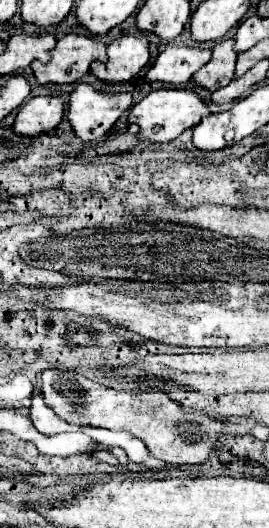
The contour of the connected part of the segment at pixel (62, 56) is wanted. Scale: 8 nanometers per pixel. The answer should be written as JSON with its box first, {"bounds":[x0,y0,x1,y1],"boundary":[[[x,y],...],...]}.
{"bounds":[30,33,106,85],"boundary":[[[70,33],[56,43],[48,65],[34,61],[30,67],[36,83],[66,85],[80,81],[80,77],[88,73],[92,61],[106,61],[106,47],[96,37]]]}

